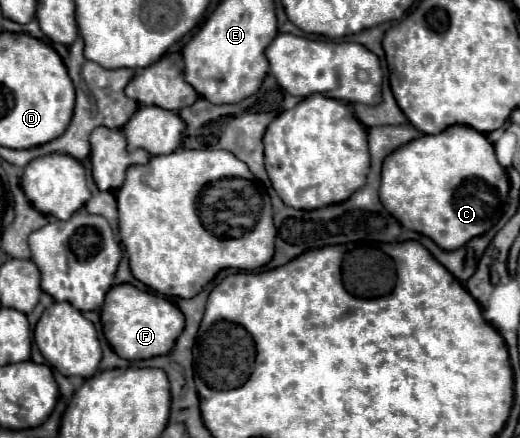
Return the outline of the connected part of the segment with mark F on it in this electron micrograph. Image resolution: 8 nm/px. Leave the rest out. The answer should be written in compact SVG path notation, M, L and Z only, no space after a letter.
M123 283L123 285L113 285L105 295L105 303L101 307L101 325L105 339L111 343L113 351L119 357L151 359L157 355L167 355L173 349L185 325L185 317L181 317L181 311L165 297Z

